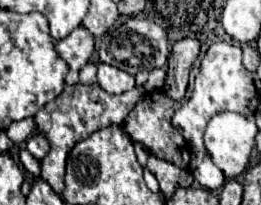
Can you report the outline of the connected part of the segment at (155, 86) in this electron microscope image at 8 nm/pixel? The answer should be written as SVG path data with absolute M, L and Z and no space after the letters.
M156 68L156 70L152 70L152 72L150 72L150 78L148 78L146 84L144 84L146 92L156 92L156 90L160 90L162 84L164 84L164 78L166 78L166 68Z

